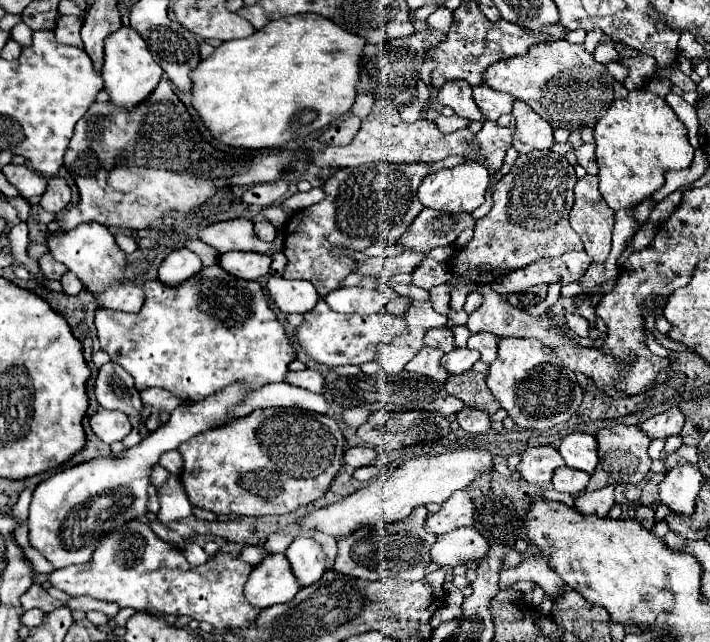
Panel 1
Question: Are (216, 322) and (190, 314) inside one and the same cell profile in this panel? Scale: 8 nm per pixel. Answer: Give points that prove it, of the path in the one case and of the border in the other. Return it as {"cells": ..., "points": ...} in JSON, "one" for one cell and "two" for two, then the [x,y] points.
{"cells":"one","points":[[203,317]]}

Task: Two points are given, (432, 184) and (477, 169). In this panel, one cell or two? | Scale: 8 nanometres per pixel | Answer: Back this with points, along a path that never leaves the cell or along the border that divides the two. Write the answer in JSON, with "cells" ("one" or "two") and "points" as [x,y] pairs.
{"cells":"one","points":[[436,183],[444,183]]}

